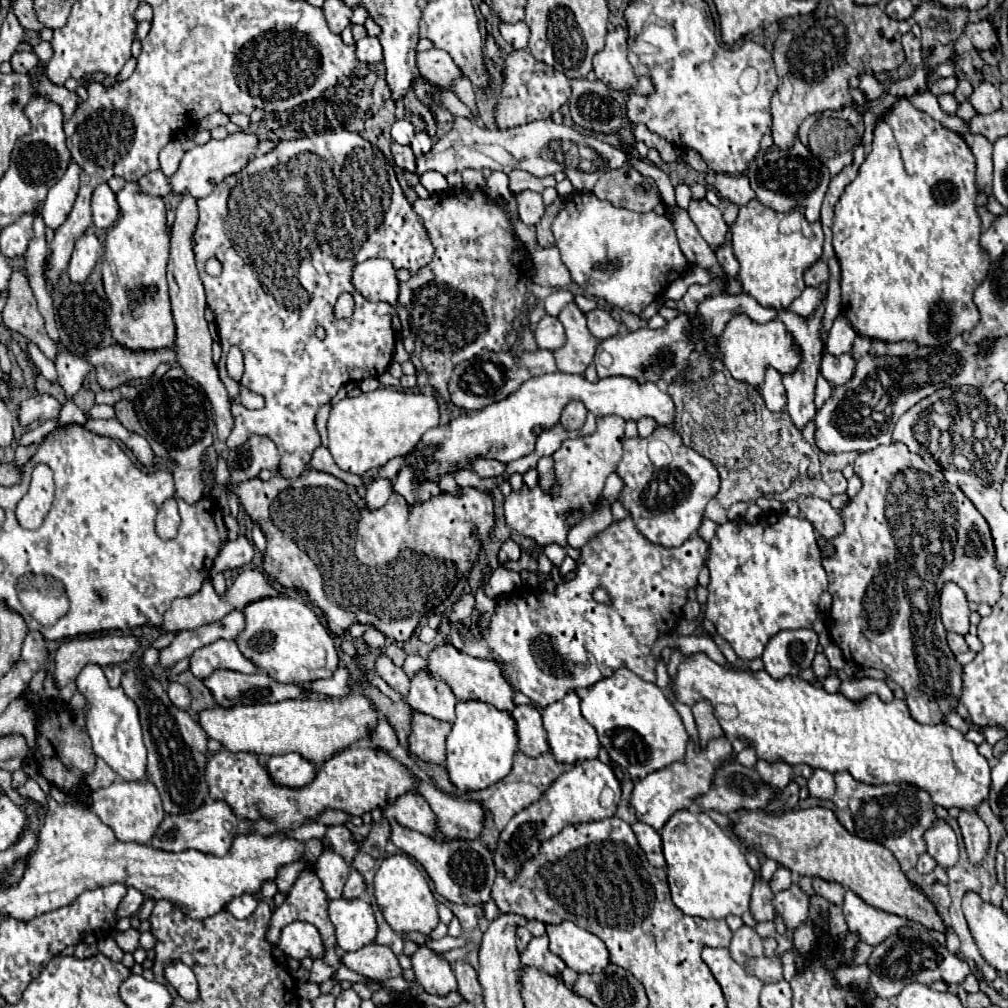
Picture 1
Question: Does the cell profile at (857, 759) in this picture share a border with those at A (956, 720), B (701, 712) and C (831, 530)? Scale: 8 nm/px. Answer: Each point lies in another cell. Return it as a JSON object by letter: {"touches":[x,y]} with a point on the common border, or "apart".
{"A":{"touches":[954,728]},"B":{"touches":[703,699]},"C":"apart"}

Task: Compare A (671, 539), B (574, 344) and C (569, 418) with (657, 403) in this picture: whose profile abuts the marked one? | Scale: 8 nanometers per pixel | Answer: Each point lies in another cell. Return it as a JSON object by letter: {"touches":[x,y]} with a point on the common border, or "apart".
{"A":{"touches":[666,425]},"B":{"touches":[569,373]},"C":{"touches":[569,402]}}

